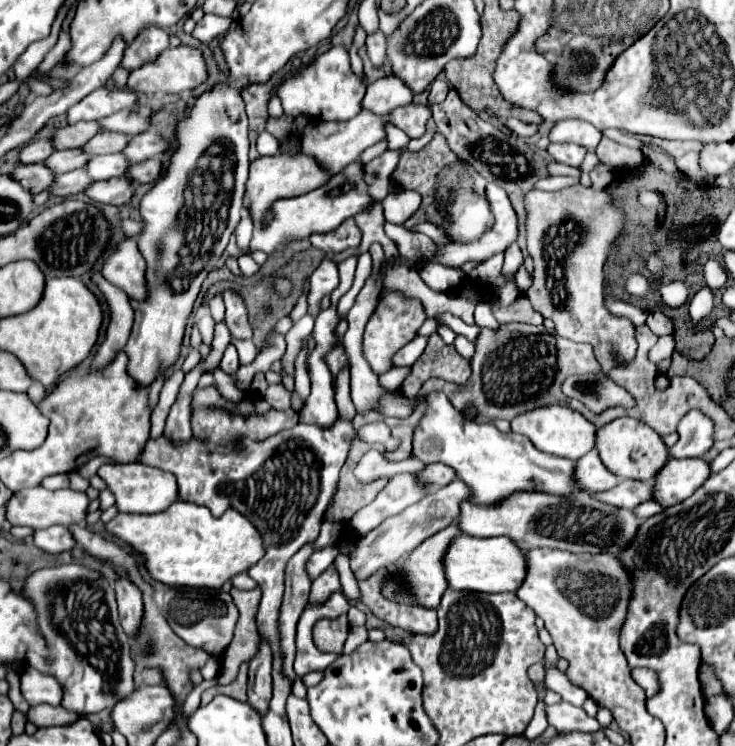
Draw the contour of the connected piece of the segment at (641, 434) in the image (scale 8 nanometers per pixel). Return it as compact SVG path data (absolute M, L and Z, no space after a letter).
M622 417L600 427L596 431L596 451L610 473L622 479L638 481L652 479L668 459L668 449L662 443L662 437L650 427L646 427L642 421L636 421L632 417Z

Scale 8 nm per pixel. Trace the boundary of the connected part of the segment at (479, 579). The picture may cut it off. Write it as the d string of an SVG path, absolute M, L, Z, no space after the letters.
M456 535L444 553L444 573L448 587L460 591L482 591L482 593L504 593L516 591L526 577L524 553L508 537L474 539L470 535Z

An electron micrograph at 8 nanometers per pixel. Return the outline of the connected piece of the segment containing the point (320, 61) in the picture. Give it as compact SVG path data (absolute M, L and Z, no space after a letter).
M332 47L324 55L320 55L314 65L304 67L296 77L284 81L278 89L278 97L282 101L284 113L298 117L310 115L318 121L346 121L360 111L360 101L366 87L360 77L352 73L348 53L344 47Z

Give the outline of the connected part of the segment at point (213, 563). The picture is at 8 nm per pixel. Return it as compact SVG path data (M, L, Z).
M174 501L166 511L152 513L152 515L126 515L118 513L110 523L106 523L106 531L116 535L118 539L126 541L136 553L144 559L144 567L152 579L164 585L182 585L182 587L208 587L220 589L230 577L236 573L246 571L262 557L262 541L254 525L240 515L238 511L230 509L222 517L214 517L206 507L186 501Z

